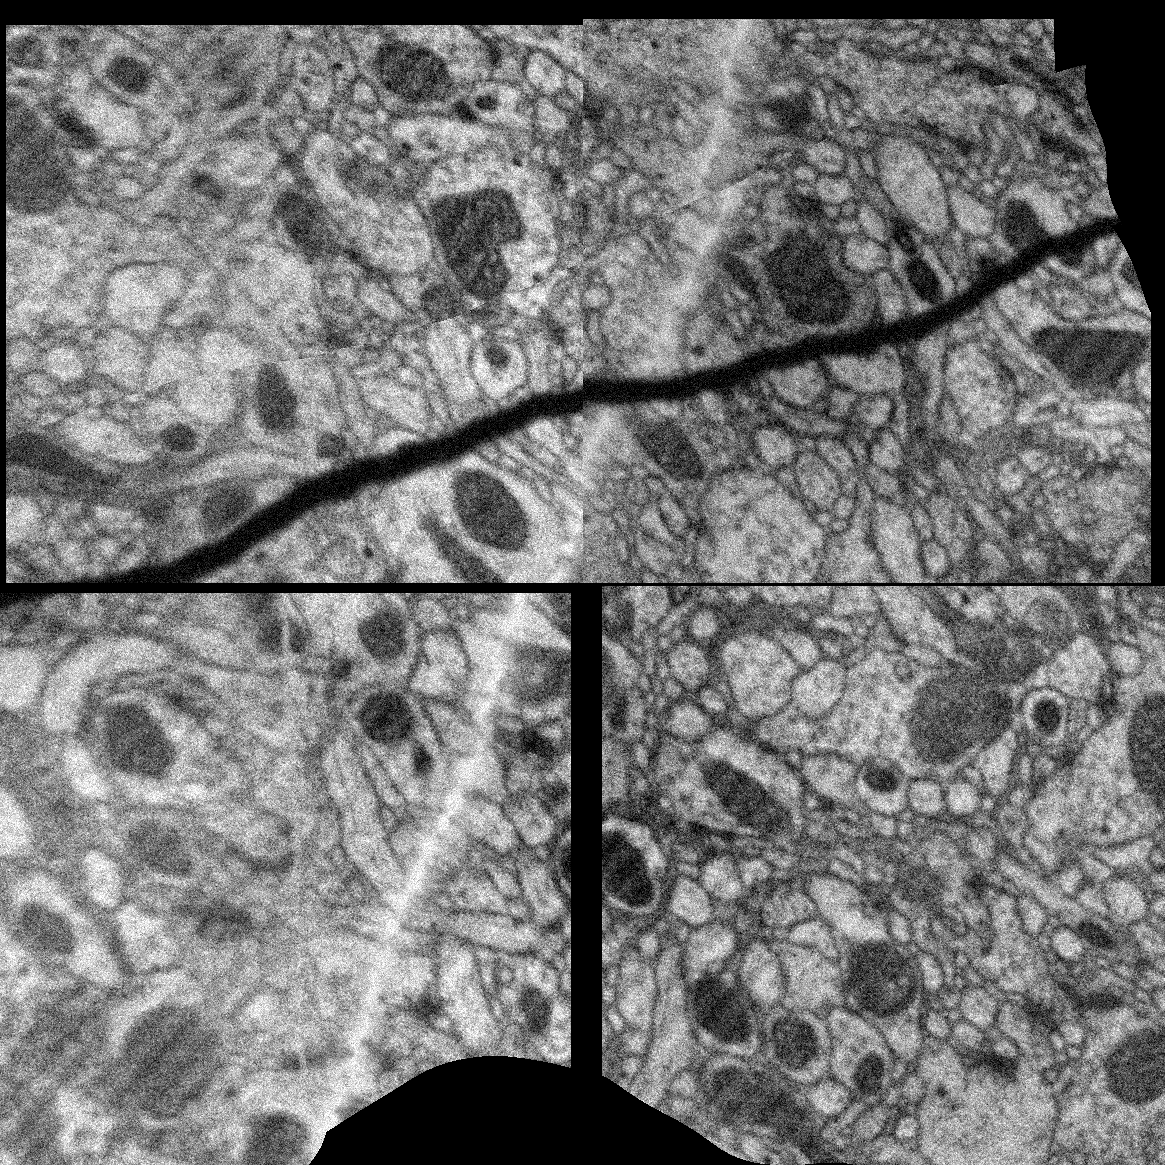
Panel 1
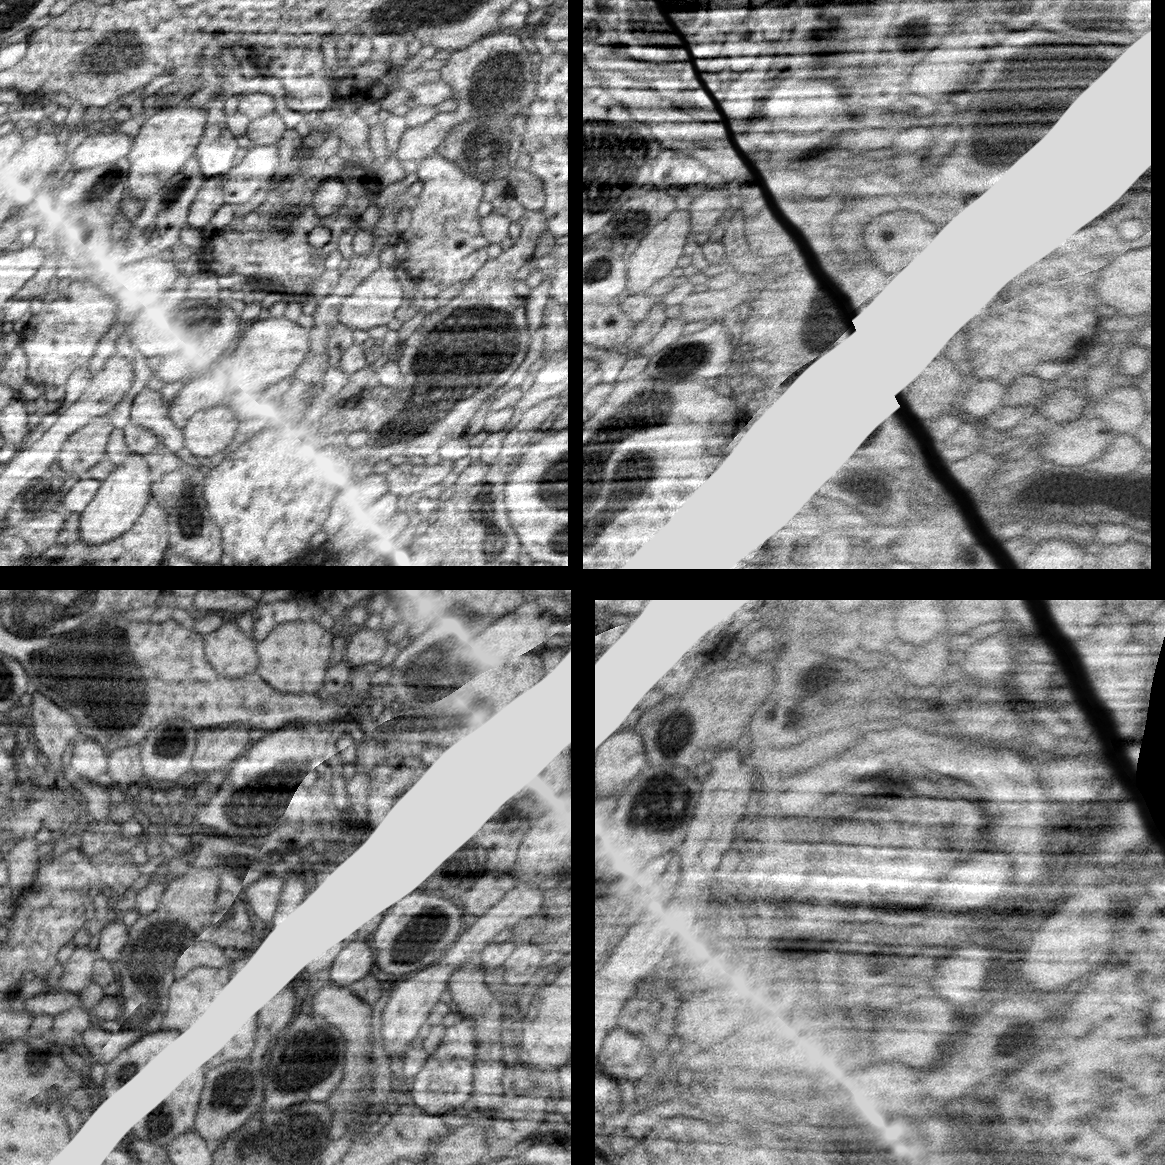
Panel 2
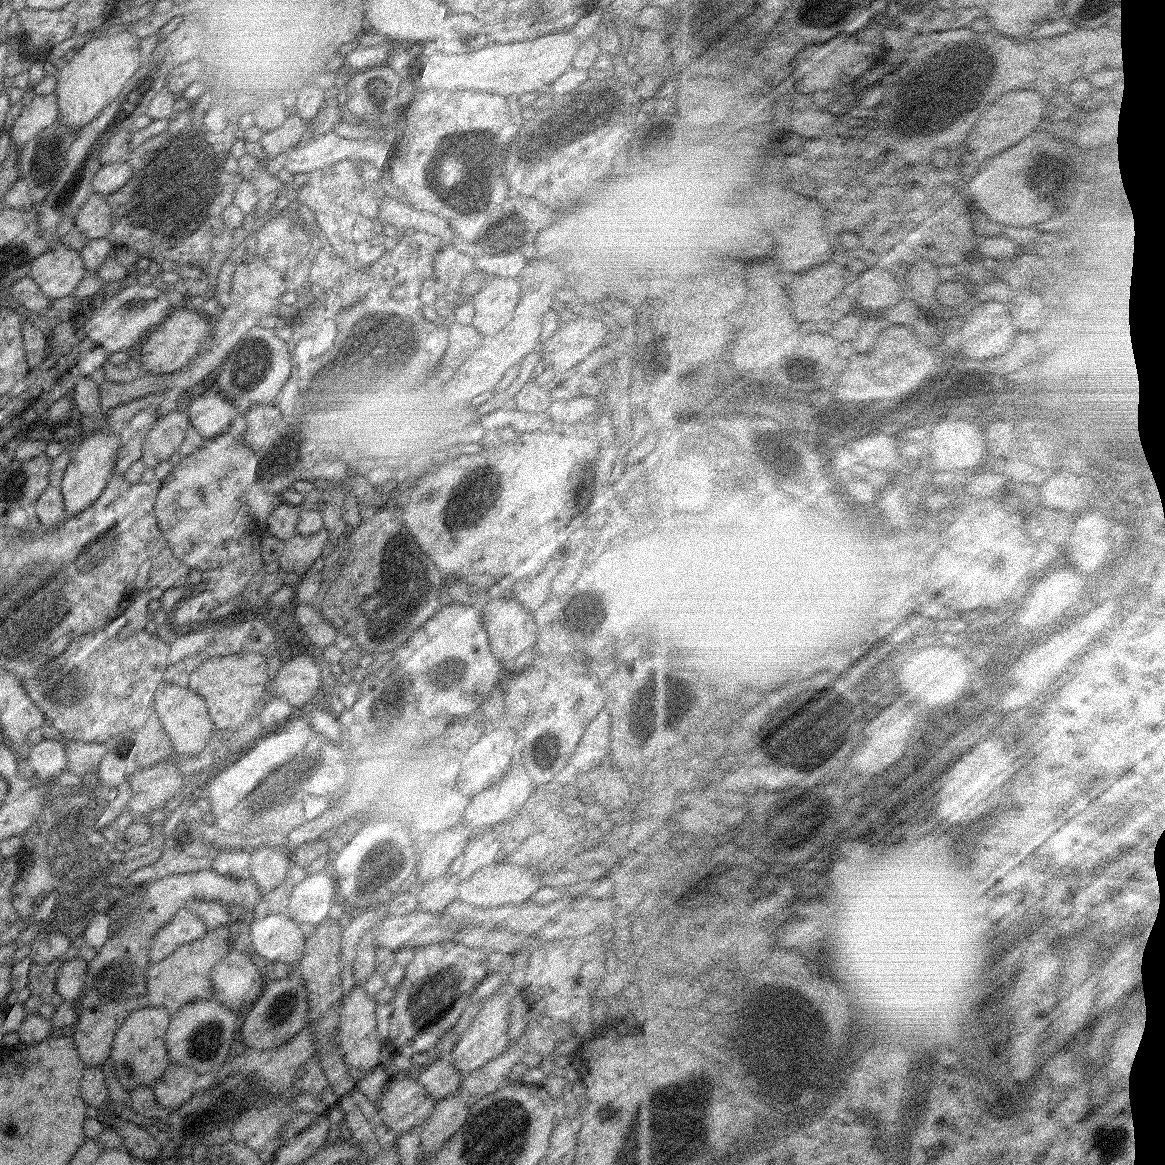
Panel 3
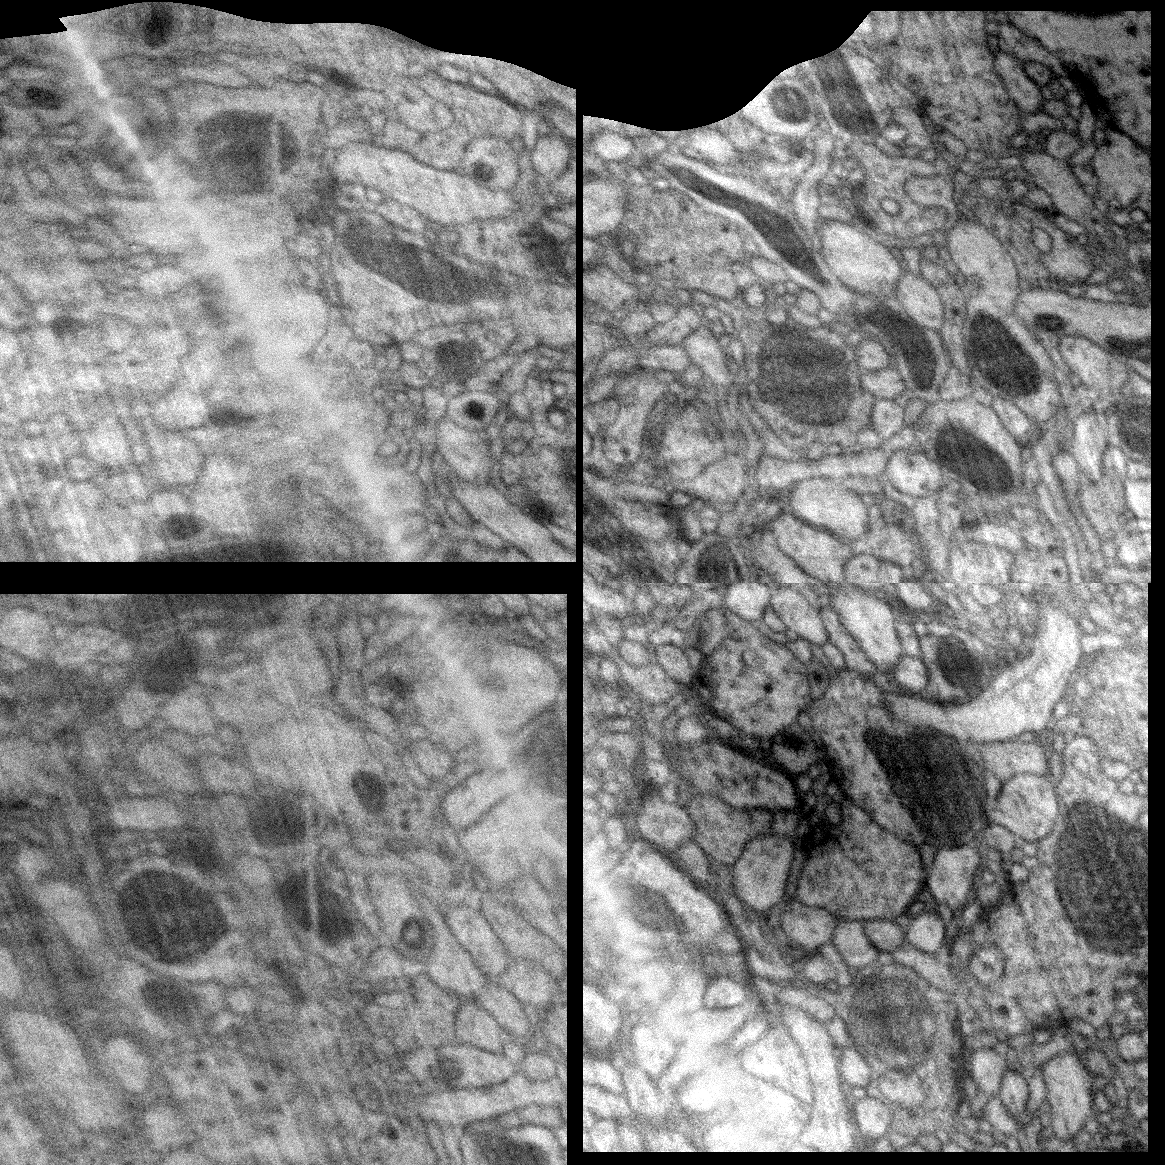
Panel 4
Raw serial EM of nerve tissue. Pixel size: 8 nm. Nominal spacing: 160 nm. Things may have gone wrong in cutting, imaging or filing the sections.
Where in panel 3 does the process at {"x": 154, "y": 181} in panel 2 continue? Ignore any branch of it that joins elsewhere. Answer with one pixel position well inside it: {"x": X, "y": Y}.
{"x": 85, "y": 86}

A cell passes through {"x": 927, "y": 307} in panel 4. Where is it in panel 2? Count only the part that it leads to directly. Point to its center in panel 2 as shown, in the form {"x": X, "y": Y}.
{"x": 98, "y": 149}

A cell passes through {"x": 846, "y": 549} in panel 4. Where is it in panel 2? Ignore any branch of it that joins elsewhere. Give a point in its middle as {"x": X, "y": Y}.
{"x": 269, "y": 350}

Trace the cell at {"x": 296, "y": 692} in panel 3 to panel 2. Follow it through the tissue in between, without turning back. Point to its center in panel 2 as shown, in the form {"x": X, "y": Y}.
{"x": 363, "y": 646}

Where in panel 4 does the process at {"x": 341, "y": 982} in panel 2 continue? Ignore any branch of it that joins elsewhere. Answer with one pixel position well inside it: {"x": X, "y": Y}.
{"x": 655, "y": 1051}

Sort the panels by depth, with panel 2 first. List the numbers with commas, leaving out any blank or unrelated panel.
2, 1, 3, 4

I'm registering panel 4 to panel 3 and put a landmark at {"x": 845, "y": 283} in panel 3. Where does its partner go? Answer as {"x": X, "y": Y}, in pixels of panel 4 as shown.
{"x": 133, "y": 438}

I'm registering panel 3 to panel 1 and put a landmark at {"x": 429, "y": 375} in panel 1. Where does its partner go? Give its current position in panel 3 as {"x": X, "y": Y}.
{"x": 554, "y": 303}

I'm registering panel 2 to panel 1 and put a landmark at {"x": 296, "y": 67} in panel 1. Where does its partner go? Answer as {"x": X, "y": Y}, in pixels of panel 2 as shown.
{"x": 767, "y": 21}

